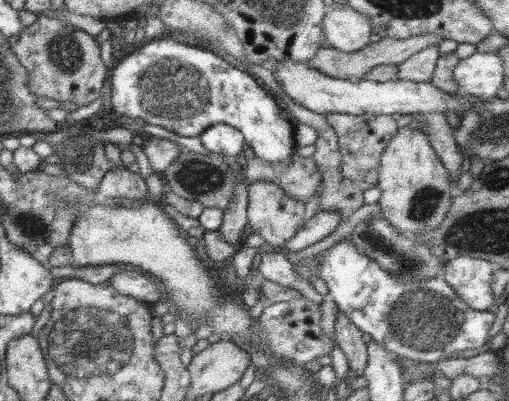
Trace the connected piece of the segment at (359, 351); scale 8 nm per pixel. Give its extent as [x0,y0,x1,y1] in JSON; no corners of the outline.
[334,310,368,377]

